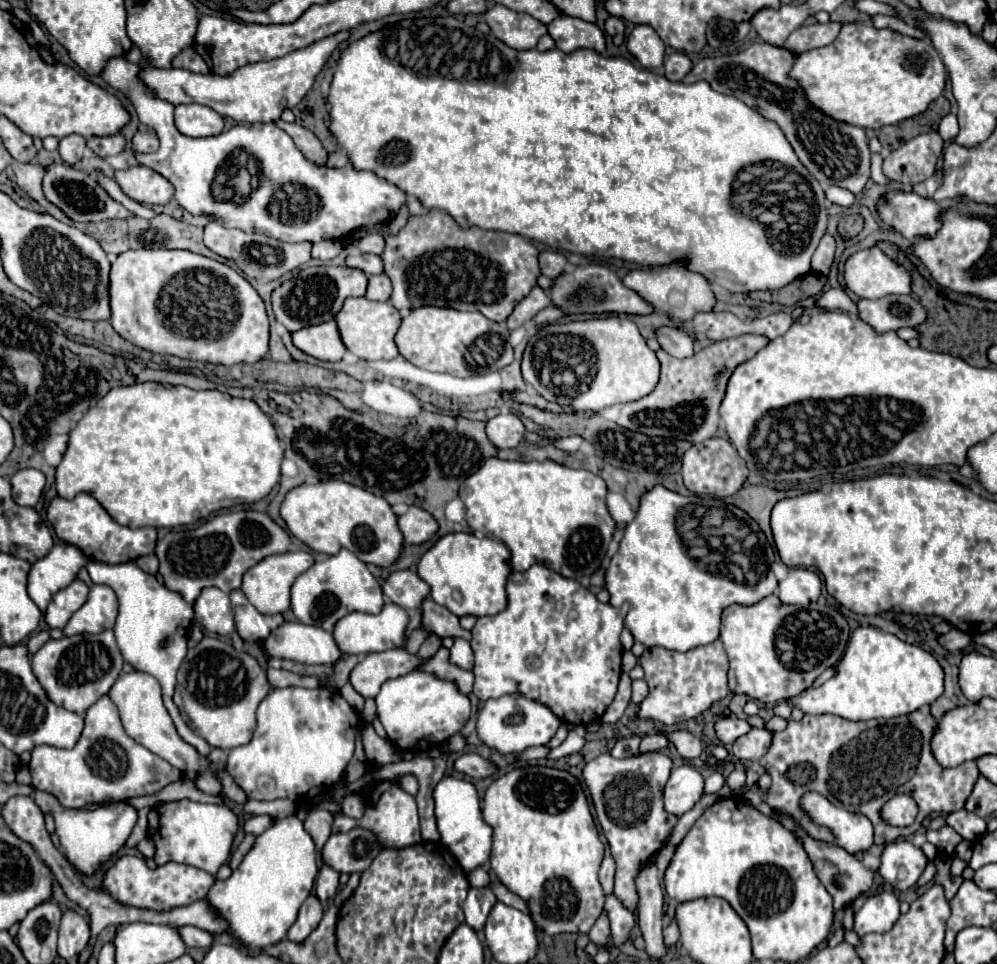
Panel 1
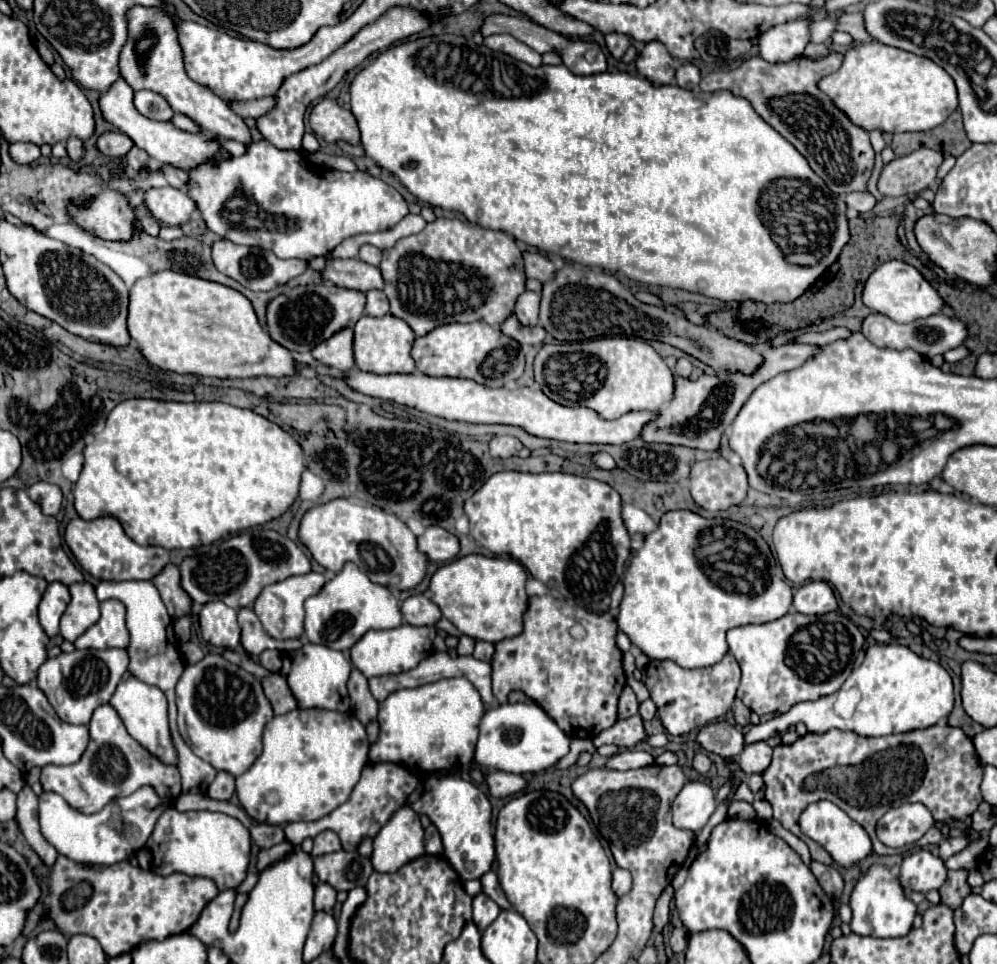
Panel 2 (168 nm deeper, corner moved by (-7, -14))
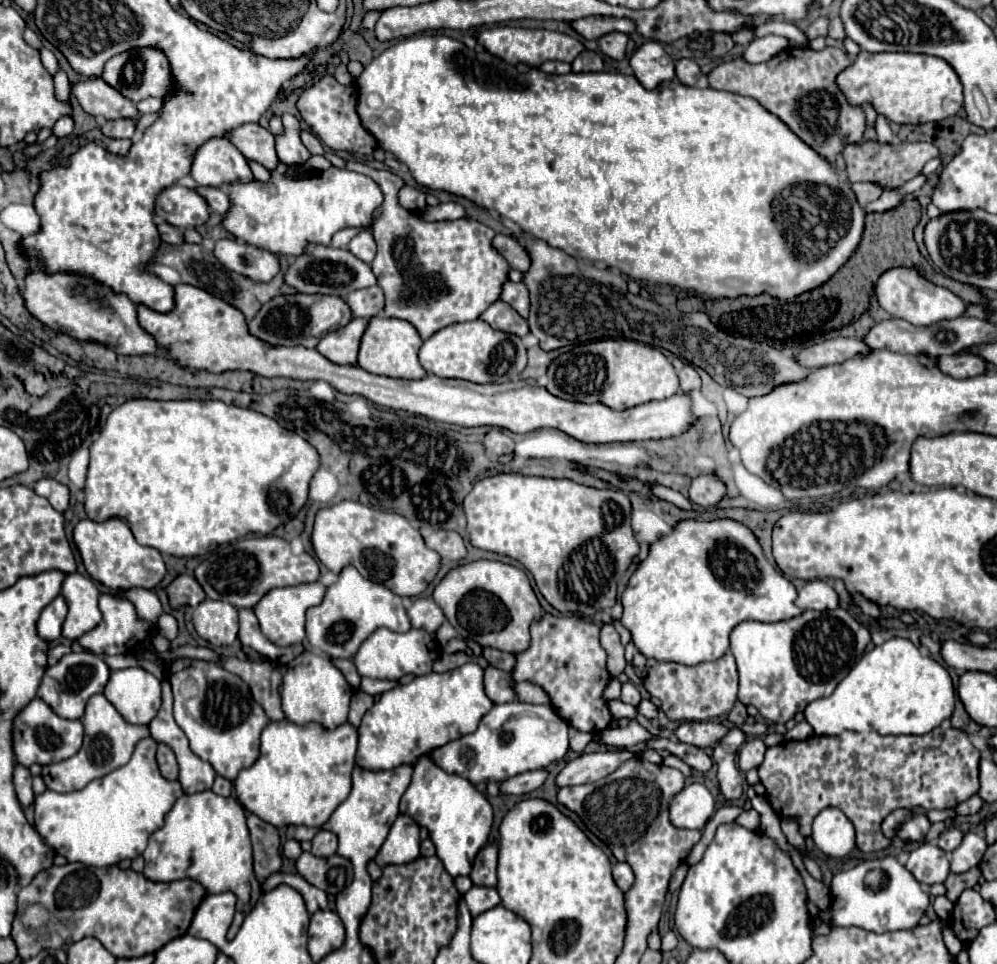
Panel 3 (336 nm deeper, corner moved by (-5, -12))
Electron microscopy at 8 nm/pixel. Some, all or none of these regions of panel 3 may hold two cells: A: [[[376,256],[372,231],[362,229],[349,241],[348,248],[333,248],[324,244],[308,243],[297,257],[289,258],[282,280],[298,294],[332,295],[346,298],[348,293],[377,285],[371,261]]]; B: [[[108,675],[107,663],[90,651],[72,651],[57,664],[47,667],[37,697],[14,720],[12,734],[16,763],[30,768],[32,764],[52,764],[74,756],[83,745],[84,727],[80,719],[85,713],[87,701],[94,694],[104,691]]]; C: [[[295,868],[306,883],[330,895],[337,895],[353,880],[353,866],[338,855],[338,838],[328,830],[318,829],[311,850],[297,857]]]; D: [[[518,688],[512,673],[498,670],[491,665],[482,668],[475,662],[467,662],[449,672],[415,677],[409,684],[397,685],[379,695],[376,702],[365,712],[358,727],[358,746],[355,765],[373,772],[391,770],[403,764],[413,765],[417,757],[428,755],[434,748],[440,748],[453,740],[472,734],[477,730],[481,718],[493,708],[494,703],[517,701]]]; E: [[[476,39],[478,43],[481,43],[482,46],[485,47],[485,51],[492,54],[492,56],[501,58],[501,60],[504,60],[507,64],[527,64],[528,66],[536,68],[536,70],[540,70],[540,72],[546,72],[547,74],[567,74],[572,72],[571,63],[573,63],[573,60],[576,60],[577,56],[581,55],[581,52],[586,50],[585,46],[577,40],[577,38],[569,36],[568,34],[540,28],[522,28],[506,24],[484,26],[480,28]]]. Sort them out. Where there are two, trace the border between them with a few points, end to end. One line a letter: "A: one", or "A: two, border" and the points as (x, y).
A: two, border (347, 249), (357, 258), (370, 265)
B: two, border (37, 697), (40, 697), (61, 717), (79, 719)
C: two, border (310, 850), (319, 857), (327, 857), (337, 853)
D: two, border (484, 668), (484, 691), (493, 703)
E: two, border (570, 64), (564, 61), (548, 60), (535, 67)

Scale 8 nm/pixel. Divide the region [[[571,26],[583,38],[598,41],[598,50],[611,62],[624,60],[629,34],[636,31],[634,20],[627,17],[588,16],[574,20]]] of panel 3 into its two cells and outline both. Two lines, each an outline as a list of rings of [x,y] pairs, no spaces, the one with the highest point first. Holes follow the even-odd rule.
[[[588,16],[588,18],[574,20],[571,26],[583,38],[594,41],[611,32],[629,35],[636,31],[634,20],[627,17],[618,19],[609,16]]]
[[[611,32],[611,34],[598,39],[598,50],[603,58],[607,58],[611,62],[624,60],[628,40],[630,40],[630,37],[627,34]]]

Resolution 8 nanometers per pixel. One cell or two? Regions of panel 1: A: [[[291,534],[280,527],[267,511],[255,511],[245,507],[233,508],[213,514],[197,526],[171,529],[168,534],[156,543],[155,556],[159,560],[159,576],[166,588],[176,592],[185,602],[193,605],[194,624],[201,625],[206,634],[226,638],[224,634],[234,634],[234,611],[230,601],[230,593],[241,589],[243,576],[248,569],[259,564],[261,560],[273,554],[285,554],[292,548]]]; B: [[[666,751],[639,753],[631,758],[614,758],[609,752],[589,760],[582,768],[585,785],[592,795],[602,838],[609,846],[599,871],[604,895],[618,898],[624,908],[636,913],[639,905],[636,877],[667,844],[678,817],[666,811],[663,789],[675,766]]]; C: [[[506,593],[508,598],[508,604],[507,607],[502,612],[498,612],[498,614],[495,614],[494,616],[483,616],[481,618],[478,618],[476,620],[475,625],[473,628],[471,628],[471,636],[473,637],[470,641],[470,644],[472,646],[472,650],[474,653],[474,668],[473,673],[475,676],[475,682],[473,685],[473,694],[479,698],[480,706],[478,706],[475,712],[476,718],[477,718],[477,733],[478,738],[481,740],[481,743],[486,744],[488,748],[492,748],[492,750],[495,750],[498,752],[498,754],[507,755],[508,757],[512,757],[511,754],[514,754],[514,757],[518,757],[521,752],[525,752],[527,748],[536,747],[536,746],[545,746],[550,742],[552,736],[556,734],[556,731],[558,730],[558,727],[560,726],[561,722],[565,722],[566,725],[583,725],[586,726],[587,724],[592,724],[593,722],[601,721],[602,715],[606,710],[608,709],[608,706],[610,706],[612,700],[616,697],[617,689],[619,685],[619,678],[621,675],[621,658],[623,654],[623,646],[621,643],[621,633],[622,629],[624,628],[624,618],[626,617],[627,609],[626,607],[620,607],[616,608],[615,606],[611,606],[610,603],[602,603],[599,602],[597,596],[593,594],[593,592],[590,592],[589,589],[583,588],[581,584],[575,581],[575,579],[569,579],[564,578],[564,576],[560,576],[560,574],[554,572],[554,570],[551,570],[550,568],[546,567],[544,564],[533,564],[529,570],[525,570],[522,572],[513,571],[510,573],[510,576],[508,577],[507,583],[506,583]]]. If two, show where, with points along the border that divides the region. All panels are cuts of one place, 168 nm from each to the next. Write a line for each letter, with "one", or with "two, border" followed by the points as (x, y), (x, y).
A: two, border (228, 595), (215, 586), (204, 587), (195, 598), (193, 605)
B: two, border (607, 853), (613, 858), (616, 865), (611, 894)
C: two, border (480, 702), (488, 698), (520, 692), (529, 698), (543, 703), (561, 721)

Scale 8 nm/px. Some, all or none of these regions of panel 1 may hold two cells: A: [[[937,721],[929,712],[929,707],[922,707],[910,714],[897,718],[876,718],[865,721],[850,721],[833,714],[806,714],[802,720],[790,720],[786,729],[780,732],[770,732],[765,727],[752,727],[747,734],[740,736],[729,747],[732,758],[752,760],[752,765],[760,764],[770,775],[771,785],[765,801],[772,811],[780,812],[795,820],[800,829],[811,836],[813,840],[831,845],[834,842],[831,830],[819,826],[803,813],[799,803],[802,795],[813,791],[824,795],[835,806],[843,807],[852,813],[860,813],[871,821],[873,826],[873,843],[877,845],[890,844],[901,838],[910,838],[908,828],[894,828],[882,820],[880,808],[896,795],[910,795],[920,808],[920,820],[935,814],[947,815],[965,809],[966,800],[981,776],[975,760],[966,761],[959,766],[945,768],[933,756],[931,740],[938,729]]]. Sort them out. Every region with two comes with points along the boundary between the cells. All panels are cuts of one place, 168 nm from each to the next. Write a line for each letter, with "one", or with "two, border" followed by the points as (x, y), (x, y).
A: two, border (773, 733), (770, 744), (759, 758), (758, 763)

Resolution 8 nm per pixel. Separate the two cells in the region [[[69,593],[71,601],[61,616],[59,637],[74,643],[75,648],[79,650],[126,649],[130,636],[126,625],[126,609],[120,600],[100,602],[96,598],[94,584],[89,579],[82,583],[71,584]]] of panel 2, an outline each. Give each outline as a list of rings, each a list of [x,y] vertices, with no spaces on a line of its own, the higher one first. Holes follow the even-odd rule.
[[[91,580],[69,586],[71,601],[60,619],[60,633],[68,642],[74,643],[85,630],[100,617],[100,601],[96,598]]]
[[[104,600],[100,602],[100,617],[89,627],[74,645],[76,649],[126,649],[130,636],[126,625],[126,609],[120,600]]]

